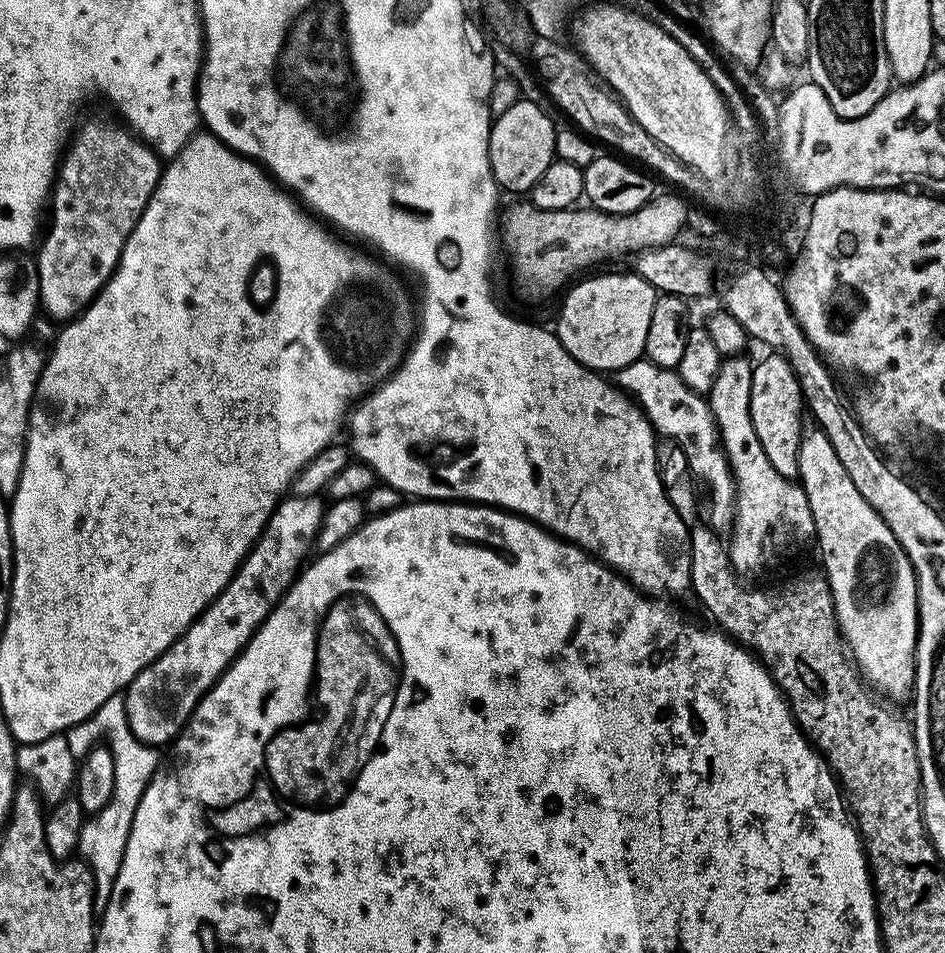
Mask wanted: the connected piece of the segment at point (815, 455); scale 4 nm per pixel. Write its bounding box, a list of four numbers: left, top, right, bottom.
[798,426,920,700]

